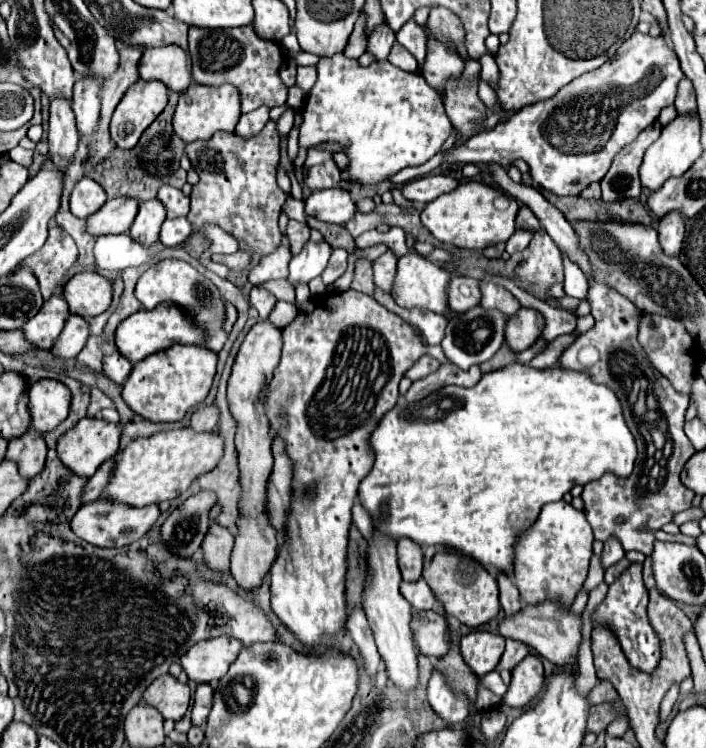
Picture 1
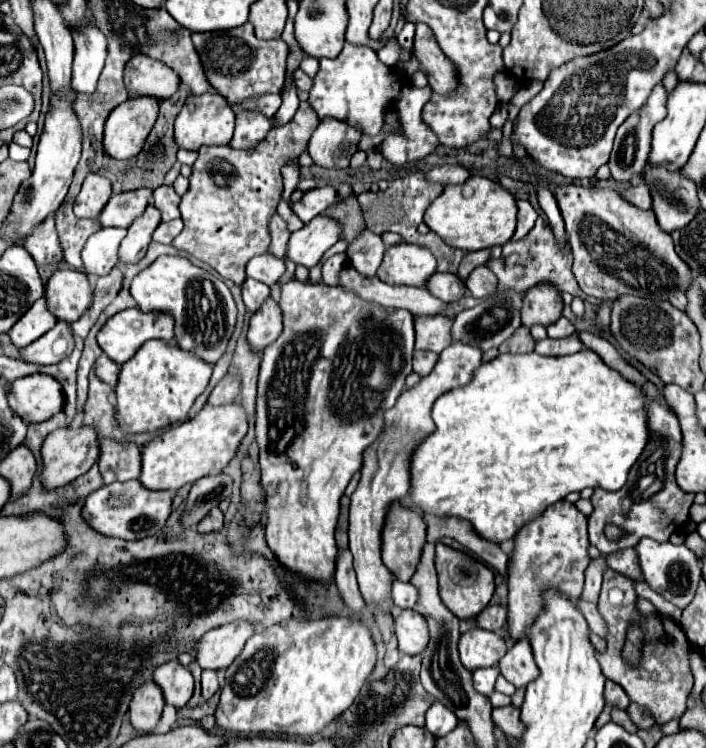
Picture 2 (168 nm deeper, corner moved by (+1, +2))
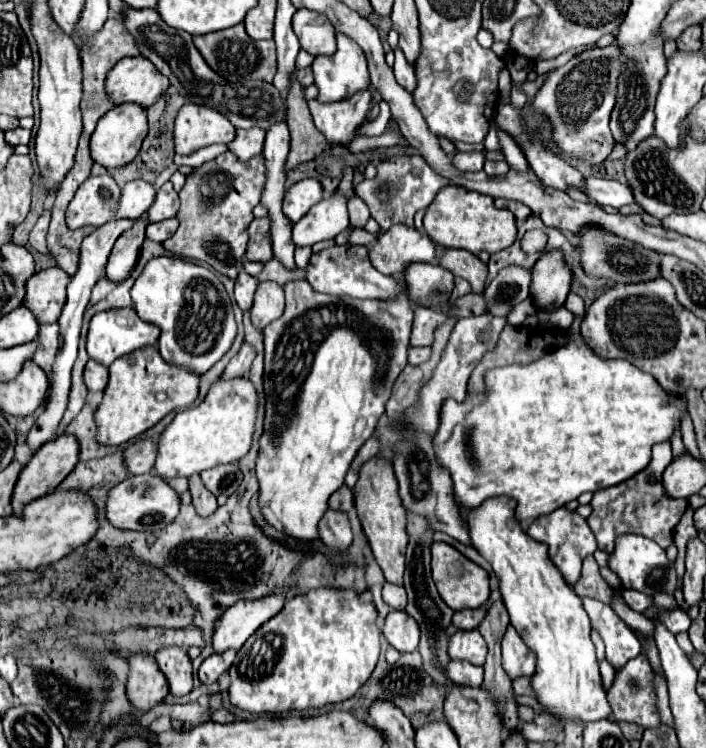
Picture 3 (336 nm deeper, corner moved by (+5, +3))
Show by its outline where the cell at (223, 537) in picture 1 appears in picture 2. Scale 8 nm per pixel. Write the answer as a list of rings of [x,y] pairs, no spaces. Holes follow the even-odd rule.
[[[215,507],[211,509],[211,513],[207,513],[207,517],[197,525],[199,533],[215,533],[223,529],[223,513]]]

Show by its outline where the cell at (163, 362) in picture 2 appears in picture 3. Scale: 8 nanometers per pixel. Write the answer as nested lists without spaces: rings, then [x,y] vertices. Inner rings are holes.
[[[155,346],[139,348],[117,358],[109,366],[109,382],[103,400],[95,410],[97,442],[103,446],[119,446],[155,426],[165,414],[193,404],[199,390],[199,374],[187,368],[167,364]]]

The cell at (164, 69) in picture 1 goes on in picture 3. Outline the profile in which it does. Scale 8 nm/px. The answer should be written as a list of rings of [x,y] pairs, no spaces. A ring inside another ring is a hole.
[[[125,58],[107,74],[107,96],[113,104],[133,102],[149,108],[169,88],[163,76],[147,58]]]

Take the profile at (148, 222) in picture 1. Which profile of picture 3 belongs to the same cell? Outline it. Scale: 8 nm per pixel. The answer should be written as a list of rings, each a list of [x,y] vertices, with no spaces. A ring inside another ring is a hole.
[[[139,218],[135,222],[135,226],[131,230],[127,230],[123,236],[119,236],[119,240],[115,242],[107,268],[105,268],[105,278],[111,282],[123,282],[129,278],[137,256],[139,256],[139,248],[145,240],[145,228],[147,228],[147,220]]]

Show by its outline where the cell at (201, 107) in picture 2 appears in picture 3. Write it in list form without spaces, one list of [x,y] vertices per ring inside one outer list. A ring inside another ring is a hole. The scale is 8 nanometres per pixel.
[[[185,104],[181,106],[175,120],[175,152],[193,154],[199,148],[225,142],[235,138],[235,126],[213,108]]]

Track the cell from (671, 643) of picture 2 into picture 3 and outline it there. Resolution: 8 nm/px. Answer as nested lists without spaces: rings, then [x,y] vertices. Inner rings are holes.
[[[587,556],[583,560],[583,570],[581,570],[581,578],[575,582],[573,590],[579,596],[593,596],[605,604],[611,604],[611,596],[613,596],[613,588],[601,578],[597,562],[593,556]]]

